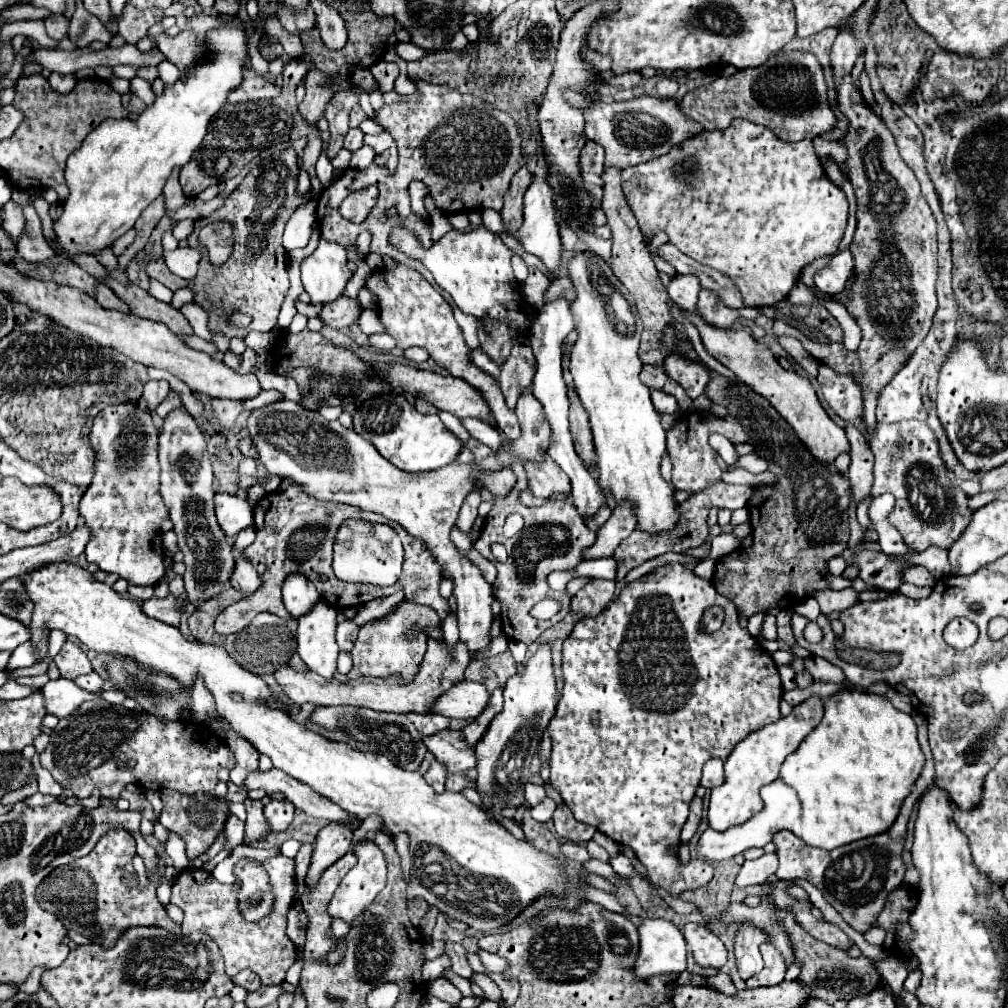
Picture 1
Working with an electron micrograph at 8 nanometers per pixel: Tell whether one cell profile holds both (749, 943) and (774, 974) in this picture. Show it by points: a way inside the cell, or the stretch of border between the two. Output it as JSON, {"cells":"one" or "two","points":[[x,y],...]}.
{"cells":"two","points":[[746,980],[763,969],[764,962],[760,953],[760,945],[767,942]]}

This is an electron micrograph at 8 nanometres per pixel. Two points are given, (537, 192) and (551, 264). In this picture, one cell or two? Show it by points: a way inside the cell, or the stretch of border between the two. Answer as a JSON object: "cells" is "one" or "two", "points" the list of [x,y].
{"cells":"one","points":[[542,228]]}

